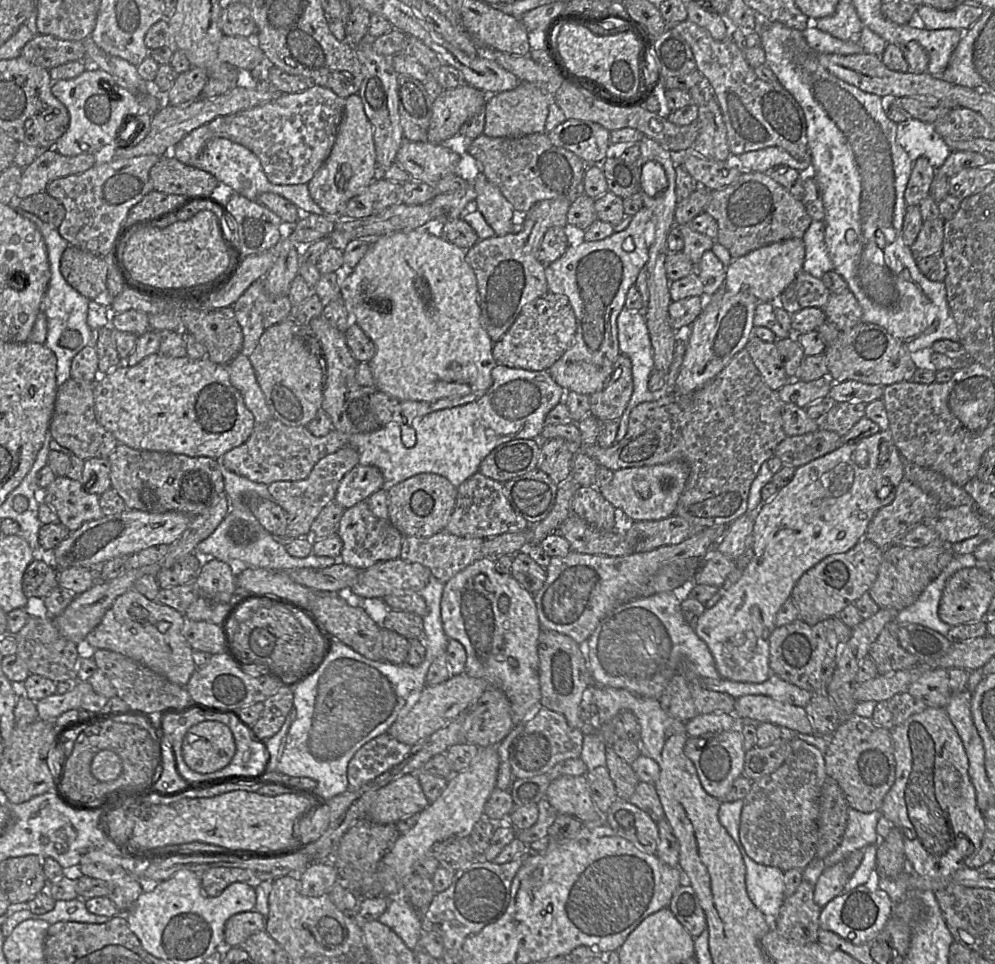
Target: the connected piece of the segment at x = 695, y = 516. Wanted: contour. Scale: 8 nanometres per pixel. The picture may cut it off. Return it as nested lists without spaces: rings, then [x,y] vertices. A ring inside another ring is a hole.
[[[743,348],[718,375],[701,388],[688,394],[672,391],[657,401],[638,404],[630,413],[625,437],[611,447],[603,448],[597,443],[584,446],[577,423],[545,425],[540,439],[549,441],[562,438],[575,447],[575,452],[583,451],[599,466],[612,471],[673,461],[685,462],[689,467],[689,476],[674,515],[684,518],[695,530],[717,525],[729,526],[748,512],[747,500],[751,483],[762,463],[774,456],[777,445],[787,437],[783,430],[782,404],[784,403],[779,399],[777,391],[765,384],[749,352]]]

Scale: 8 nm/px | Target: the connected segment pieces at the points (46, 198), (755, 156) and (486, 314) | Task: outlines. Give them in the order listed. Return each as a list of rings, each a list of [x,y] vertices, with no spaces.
[[[46,191],[39,192],[24,199],[15,198],[14,200],[18,201],[18,206],[21,209],[36,215],[42,221],[55,228],[61,225],[65,217],[65,208],[63,205],[51,197]]]
[[[767,147],[759,150],[746,152],[739,155],[738,159],[739,159],[739,168],[747,172],[767,173],[772,167],[778,165],[785,165],[800,172],[804,172],[805,174],[809,173],[811,170],[809,150],[808,150],[808,158],[804,158],[801,160],[795,159],[786,150],[778,147]]]
[[[567,198],[538,202],[527,212],[521,232],[479,240],[467,250],[466,261],[477,279],[481,325],[493,343],[509,330],[525,305],[549,292],[545,265],[537,259],[537,252],[549,229],[568,223],[570,204]]]

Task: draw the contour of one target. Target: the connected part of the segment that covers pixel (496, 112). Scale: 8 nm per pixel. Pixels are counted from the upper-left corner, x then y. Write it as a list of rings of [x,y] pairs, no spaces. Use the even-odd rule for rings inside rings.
[[[526,81],[513,90],[490,94],[486,103],[484,132],[489,137],[520,137],[545,132],[549,105],[552,101],[540,87]]]

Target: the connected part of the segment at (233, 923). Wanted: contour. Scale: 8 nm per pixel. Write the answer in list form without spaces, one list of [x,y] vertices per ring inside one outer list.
[[[247,911],[232,915],[224,926],[224,940],[231,947],[238,947],[249,936],[265,931],[266,917],[257,911]]]

